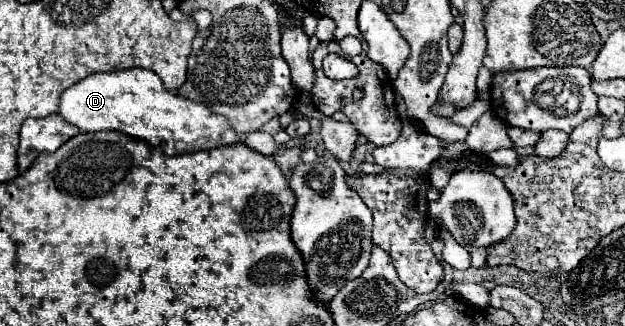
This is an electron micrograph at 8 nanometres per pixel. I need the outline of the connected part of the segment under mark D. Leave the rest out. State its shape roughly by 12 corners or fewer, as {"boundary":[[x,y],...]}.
{"boundary":[[146,68],[86,76],[56,114],[168,156],[240,142]]}

